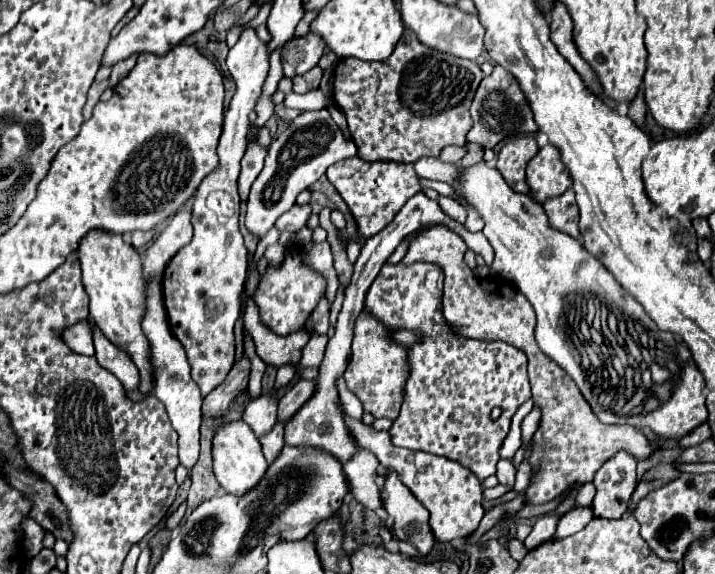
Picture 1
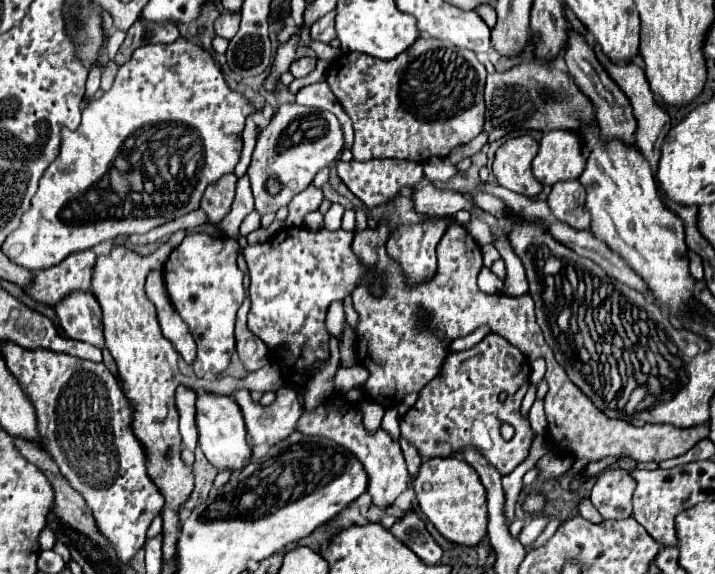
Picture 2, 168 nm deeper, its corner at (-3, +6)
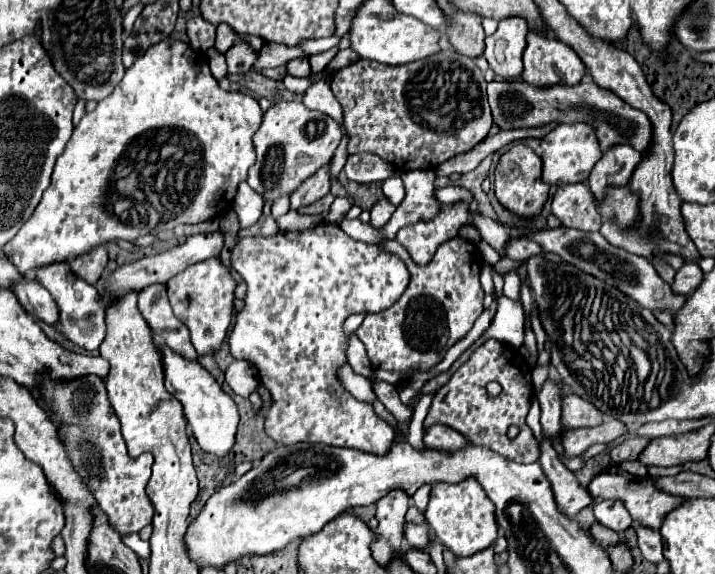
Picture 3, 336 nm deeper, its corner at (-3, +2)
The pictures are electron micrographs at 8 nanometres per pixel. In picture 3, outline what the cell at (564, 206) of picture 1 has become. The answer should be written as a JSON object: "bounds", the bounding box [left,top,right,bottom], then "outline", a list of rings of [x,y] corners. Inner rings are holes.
{"bounds":[551,184,601,232],"outline":[[[585,184],[557,188],[551,210],[567,228],[583,232],[597,232],[601,228],[601,214],[597,212],[595,198]]]}

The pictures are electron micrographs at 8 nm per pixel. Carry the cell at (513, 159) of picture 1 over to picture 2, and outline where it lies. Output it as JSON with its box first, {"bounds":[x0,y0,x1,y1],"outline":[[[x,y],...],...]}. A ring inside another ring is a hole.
{"bounds":[493,136,541,196],"outline":[[[517,136],[499,146],[493,160],[493,174],[499,184],[523,196],[537,196],[541,184],[531,174],[531,160],[539,150],[539,142],[531,136]]]}

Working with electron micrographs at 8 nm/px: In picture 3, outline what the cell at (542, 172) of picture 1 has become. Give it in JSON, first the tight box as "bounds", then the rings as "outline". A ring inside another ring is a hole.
{"bounds":[541,122,603,186],"outline":[[[583,122],[559,124],[551,134],[547,134],[541,140],[541,148],[545,150],[543,152],[543,182],[551,186],[567,186],[575,182],[585,182],[595,162],[599,162],[599,158],[603,156],[599,150],[595,130]]]}

